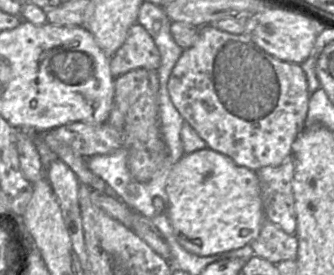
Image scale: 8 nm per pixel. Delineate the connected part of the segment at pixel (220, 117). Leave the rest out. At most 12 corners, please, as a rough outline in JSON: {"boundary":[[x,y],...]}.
{"boundary":[[210,24],[168,91],[207,148],[253,171],[305,129],[297,63]]}

